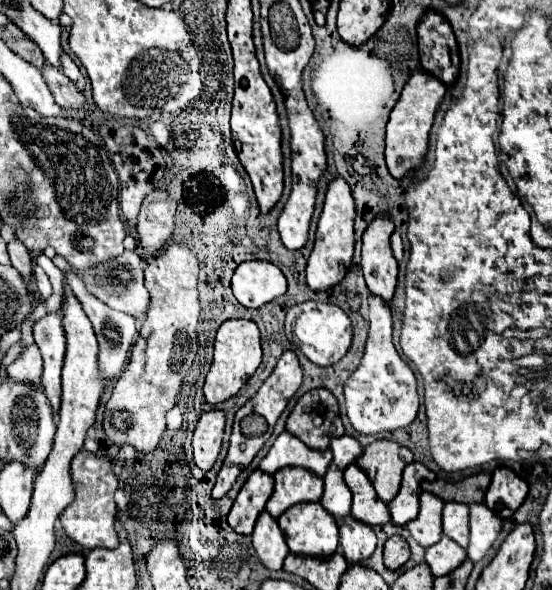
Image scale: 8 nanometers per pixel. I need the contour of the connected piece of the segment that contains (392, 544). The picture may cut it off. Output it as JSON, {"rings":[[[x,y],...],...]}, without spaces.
{"rings":[[[392,536],[384,544],[384,566],[388,570],[400,568],[410,558],[410,548],[402,536]]]}

